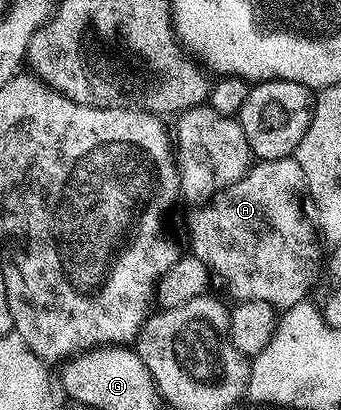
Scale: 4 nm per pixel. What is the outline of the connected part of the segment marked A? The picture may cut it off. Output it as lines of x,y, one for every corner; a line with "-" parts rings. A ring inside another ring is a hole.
297,157
267,158
255,161
244,177
233,182
231,186
215,190
208,200
191,209
194,211
186,218
186,230
190,233
189,253
203,267
211,266
222,277
227,292
234,300
260,300
279,311
307,301
309,294
306,293
313,288
314,281
318,278
318,266
320,270
320,234
308,210
306,215
306,210
302,207
305,184
304,172

